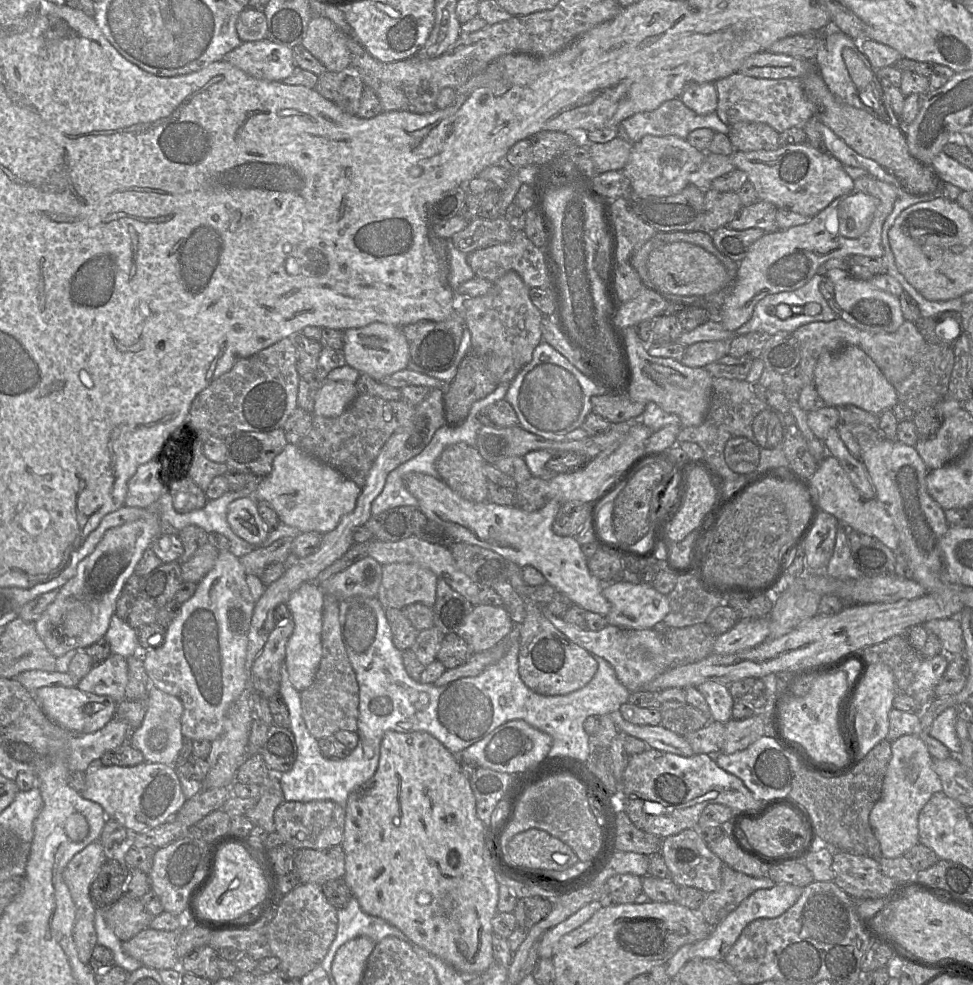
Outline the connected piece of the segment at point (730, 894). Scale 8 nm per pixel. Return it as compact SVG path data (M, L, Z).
M723 863L722 886L718 891L705 893L698 909L699 915L715 927L739 904L758 889L770 889L775 883L768 876L755 878L736 871Z

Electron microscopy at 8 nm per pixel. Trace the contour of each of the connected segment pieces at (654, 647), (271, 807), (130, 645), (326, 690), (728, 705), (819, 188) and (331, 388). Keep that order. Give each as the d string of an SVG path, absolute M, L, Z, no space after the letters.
M546 605L542 606L543 609L543 615L560 631L562 632L570 641L572 641L573 643L577 644L578 646L584 648L585 650L587 650L589 653L591 653L592 655L596 655L599 656L601 658L603 658L604 660L606 660L614 669L615 674L617 679L619 680L619 682L624 685L627 690L630 693L633 692L638 692L642 689L644 689L645 685L647 685L650 681L652 681L655 677L657 677L658 675L662 674L663 672L665 672L668 668L674 668L674 667L667 667L667 660L665 658L665 650L664 650L664 646L663 646L663 633L658 632L657 630L654 629L643 629L643 630L635 630L635 629L623 629L623 628L619 628L616 626L612 626L612 625L607 625L605 628L603 628L600 631L591 631L588 629L581 629L579 627L577 627L576 625L572 625L570 623L565 622L561 617L557 617L555 615L553 615L546 607Z
M271 773L261 785L261 795L256 805L248 810L245 816L254 826L262 827L268 833L276 831L274 823L275 810L285 802L280 782L280 775Z
M115 613L111 617L105 638L110 644L112 654L121 655L125 659L133 655L140 655L138 631Z
M324 594L323 620L321 629L322 656L319 668L312 685L301 692L302 716L309 732L318 740L334 739L334 734L340 730L357 732L359 717L359 686L355 671L349 661L345 646L341 639L339 623L339 600L331 594Z
M713 681L697 686L710 708L710 718L713 721L726 723L732 719L734 698L730 694L728 686Z
M807 142L779 146L772 151L734 152L730 159L737 169L747 174L758 200L810 218L823 211L836 198L849 194L854 188L854 180L846 173L839 160L826 151L815 149Z
M326 380L315 396L312 414L327 418L337 417L358 395L355 383Z

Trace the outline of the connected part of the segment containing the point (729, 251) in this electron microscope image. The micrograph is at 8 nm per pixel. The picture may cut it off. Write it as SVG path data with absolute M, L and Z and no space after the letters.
M726 226L715 230L711 237L719 252L739 263L746 257L751 245L764 234L759 228L736 231Z

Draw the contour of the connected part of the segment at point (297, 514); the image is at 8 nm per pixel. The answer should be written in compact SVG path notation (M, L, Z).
M287 443L273 460L272 471L262 477L254 492L256 501L268 502L279 520L300 532L325 534L355 508L361 488L331 466L305 454L298 445Z

